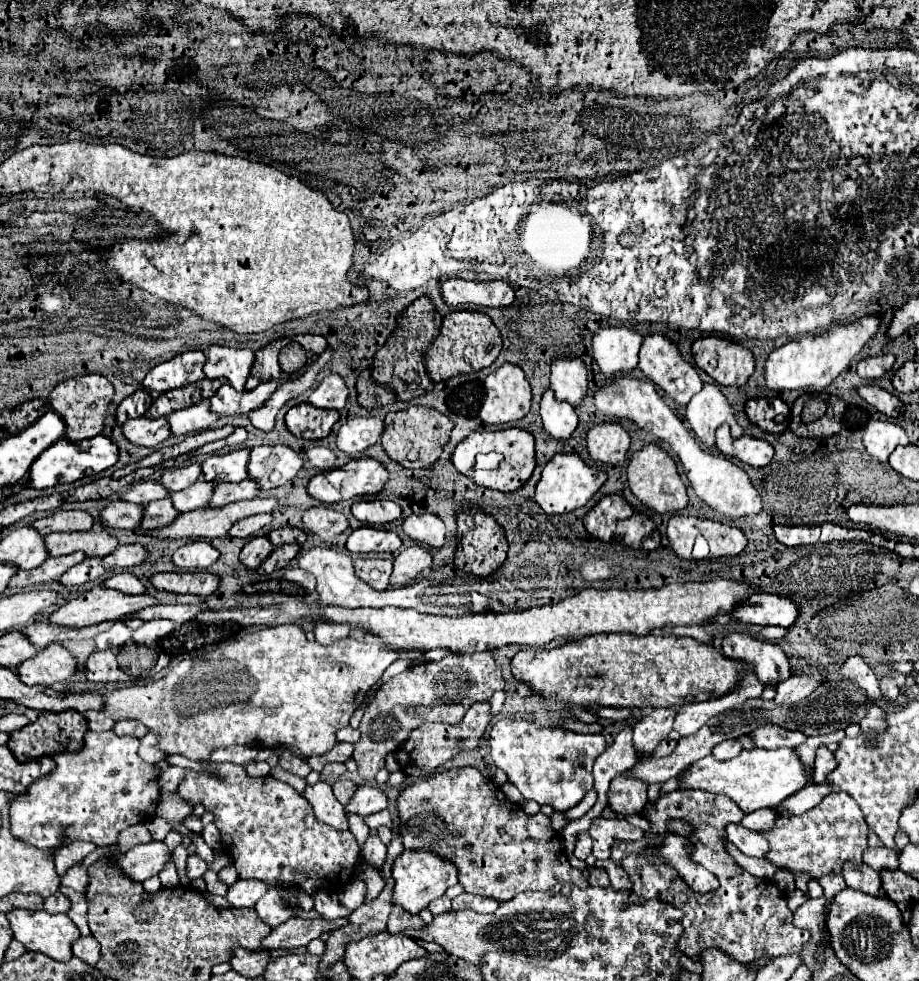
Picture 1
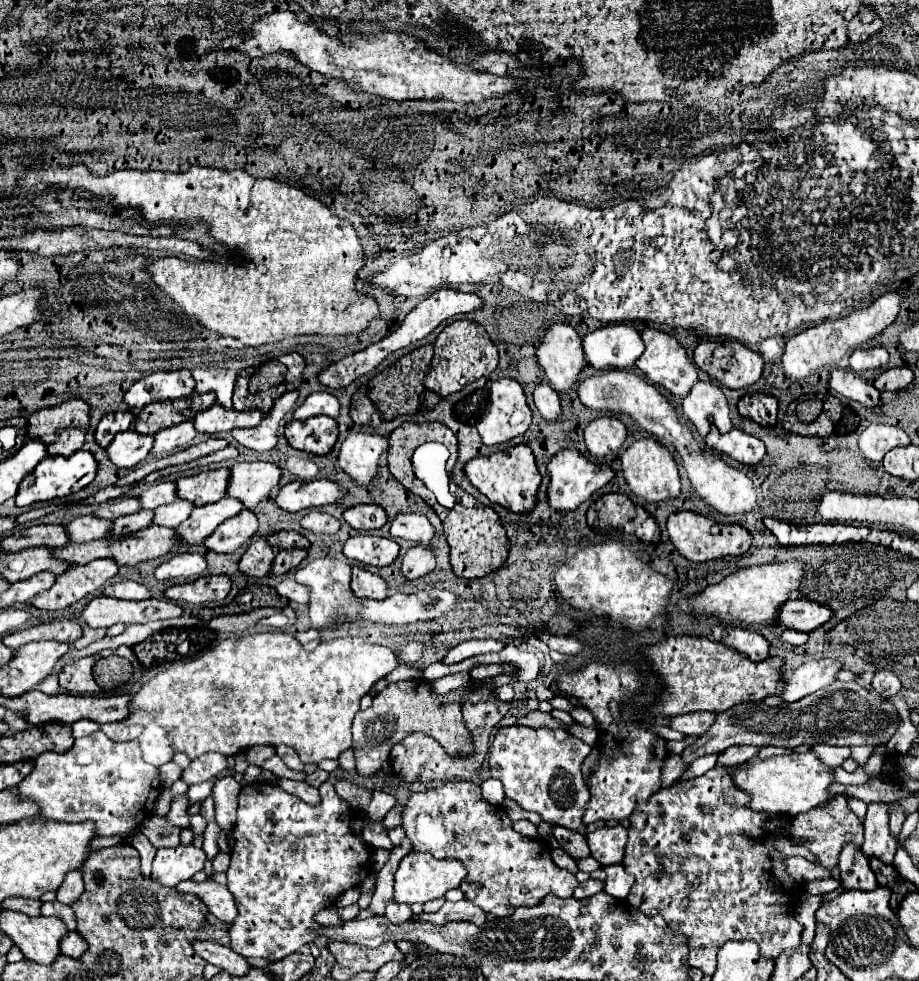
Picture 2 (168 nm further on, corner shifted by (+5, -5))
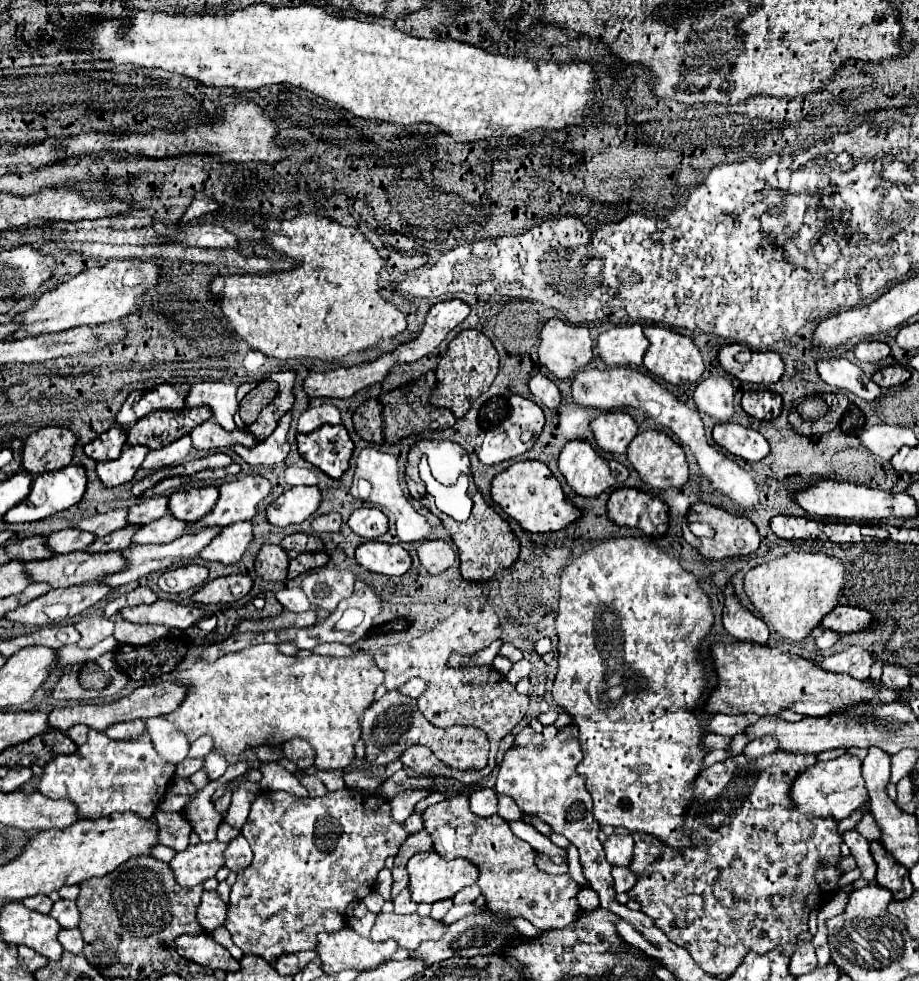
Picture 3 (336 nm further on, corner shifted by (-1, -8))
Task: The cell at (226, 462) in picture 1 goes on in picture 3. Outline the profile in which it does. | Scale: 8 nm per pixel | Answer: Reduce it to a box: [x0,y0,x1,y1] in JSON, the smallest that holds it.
[170,487,218,523]

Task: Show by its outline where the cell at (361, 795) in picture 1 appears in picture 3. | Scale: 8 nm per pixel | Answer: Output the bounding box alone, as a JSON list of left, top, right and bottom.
[390,789,428,823]

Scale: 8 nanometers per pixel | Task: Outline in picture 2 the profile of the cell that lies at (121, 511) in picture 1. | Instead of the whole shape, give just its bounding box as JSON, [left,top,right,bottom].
[66,516,110,542]

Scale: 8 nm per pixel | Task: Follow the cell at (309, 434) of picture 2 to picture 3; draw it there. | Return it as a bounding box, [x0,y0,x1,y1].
[298,424,354,479]

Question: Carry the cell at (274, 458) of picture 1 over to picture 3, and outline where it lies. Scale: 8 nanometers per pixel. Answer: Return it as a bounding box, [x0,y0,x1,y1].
[192,475,272,529]

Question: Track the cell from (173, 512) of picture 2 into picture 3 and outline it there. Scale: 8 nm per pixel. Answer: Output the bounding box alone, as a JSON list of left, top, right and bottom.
[132,513,190,545]

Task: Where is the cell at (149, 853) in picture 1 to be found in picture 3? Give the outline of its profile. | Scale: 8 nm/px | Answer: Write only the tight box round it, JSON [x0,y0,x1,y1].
[168,841,226,887]

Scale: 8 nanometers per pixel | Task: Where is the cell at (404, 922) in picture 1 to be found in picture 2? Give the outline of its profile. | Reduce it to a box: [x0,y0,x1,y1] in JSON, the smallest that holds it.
[384,902,412,924]

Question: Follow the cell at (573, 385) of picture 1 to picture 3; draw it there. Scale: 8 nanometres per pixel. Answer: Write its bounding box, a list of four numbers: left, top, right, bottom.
[538,317,594,379]

